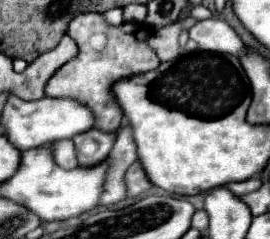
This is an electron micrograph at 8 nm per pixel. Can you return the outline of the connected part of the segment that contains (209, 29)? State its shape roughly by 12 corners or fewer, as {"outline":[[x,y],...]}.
{"outline":[[216,16],[190,28],[206,52],[244,52],[238,34]]}

